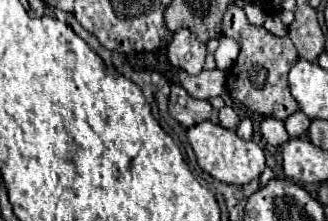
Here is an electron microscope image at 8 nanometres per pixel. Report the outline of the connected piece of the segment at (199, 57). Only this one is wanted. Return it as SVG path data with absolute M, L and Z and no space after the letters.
M180 29L174 33L172 43L168 45L168 61L174 67L188 71L190 75L198 75L204 69L206 45L194 37L188 29Z

